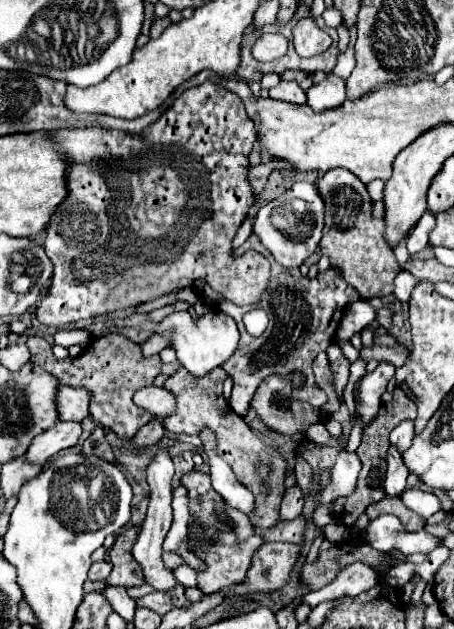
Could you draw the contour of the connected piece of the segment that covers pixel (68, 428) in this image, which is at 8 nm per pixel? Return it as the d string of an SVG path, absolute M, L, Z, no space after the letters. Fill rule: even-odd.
M77 422L55 424L47 432L33 438L33 444L25 452L25 458L31 460L31 464L45 466L51 456L55 456L57 452L61 452L65 448L75 446L79 436L81 436L81 424L77 424Z

